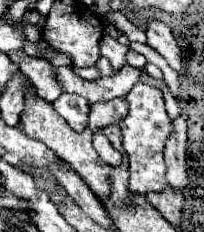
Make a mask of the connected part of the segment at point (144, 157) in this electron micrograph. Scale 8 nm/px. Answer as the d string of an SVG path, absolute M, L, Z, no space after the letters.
M134 84L128 100L128 114L124 120L120 120L124 150L130 156L130 190L146 194L148 190L164 190L166 186L166 166L164 166L164 142L170 136L170 118L164 108L164 96L160 90L148 86L148 84Z

